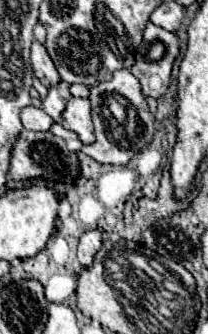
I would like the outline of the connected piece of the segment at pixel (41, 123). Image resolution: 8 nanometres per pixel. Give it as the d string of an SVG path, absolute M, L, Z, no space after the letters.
M33 105L21 111L21 121L23 121L23 127L29 131L49 131L53 125L53 119L43 109Z

